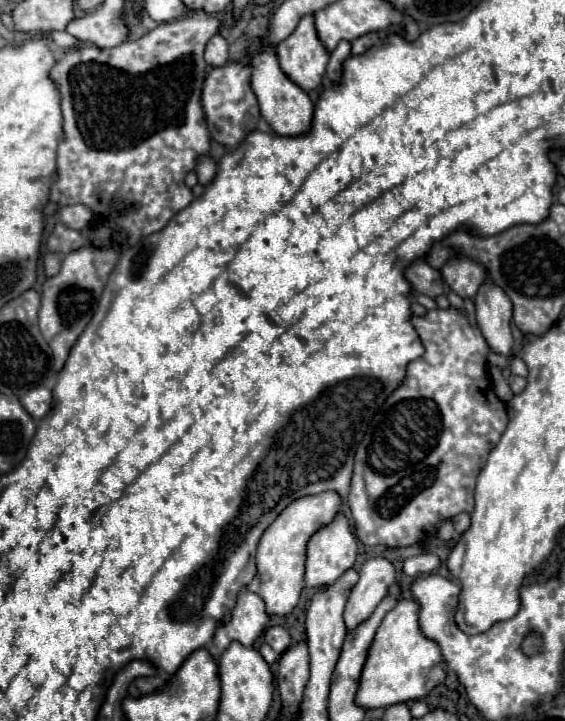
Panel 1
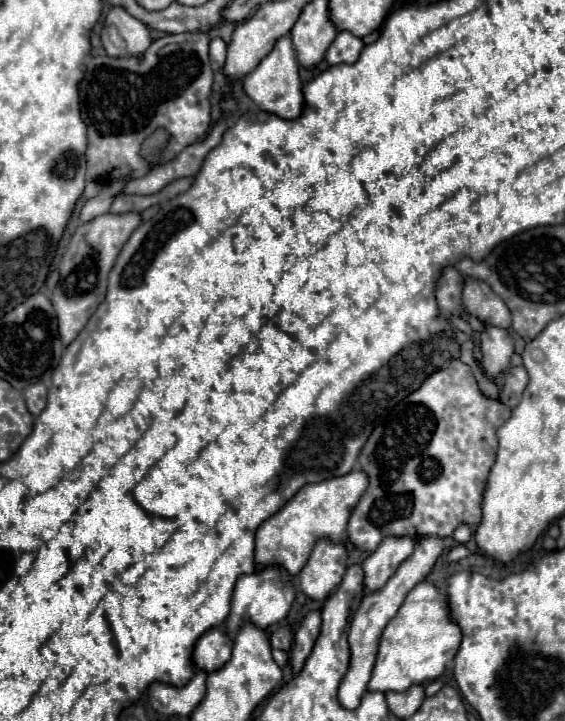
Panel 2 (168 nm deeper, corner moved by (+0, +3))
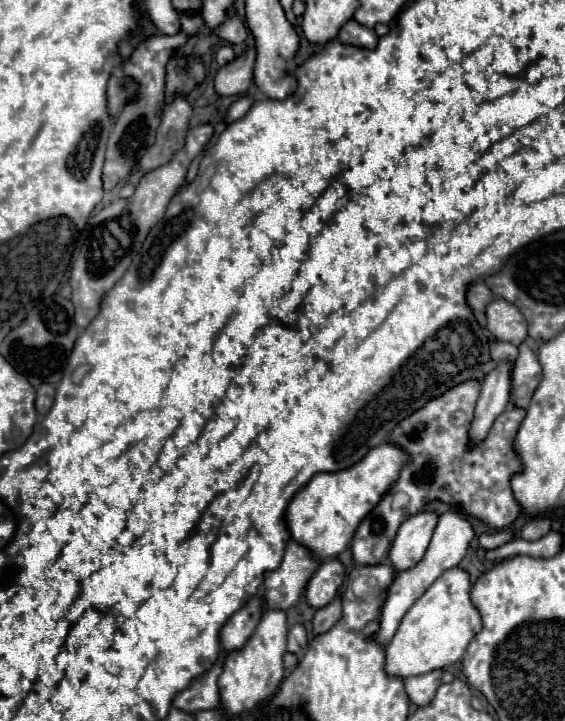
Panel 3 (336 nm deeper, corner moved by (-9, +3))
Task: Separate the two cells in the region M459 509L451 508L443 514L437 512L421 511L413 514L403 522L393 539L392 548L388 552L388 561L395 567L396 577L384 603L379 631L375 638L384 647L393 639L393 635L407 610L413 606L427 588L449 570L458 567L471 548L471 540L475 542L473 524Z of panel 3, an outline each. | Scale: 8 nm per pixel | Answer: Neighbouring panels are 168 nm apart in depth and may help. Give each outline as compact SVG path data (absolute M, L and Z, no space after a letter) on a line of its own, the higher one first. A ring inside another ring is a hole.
M451 508L449 511L445 511L445 513L441 514L439 522L433 532L431 543L427 551L425 551L423 559L420 560L418 564L415 564L413 568L396 573L391 587L388 588L388 594L381 613L380 628L375 636L377 642L384 647L387 647L387 644L393 639L393 635L395 635L403 615L413 606L413 603L417 601L417 599L427 591L427 588L429 588L437 578L440 578L444 572L449 570L449 568L458 567L458 564L461 563L469 550L471 550L469 547L471 540L474 544L477 539L473 524L467 519L467 516L456 508Z
M421 511L407 518L402 526L399 527L399 531L395 539L393 539L392 548L388 552L388 561L395 567L396 573L413 568L415 564L418 564L423 559L425 551L427 551L431 543L439 518L440 514L437 514L437 512Z

